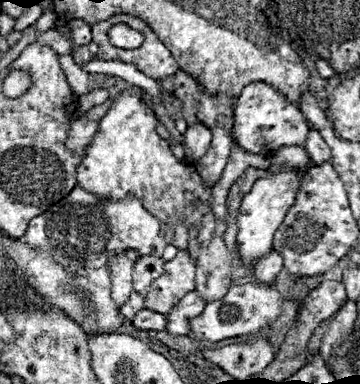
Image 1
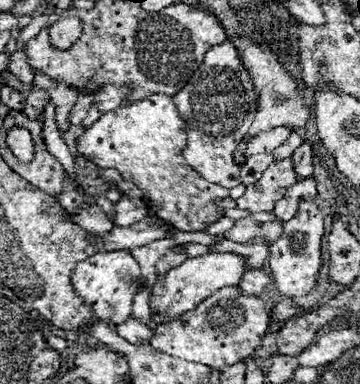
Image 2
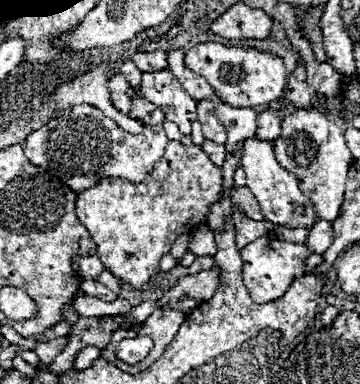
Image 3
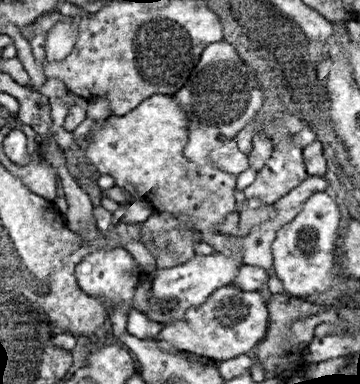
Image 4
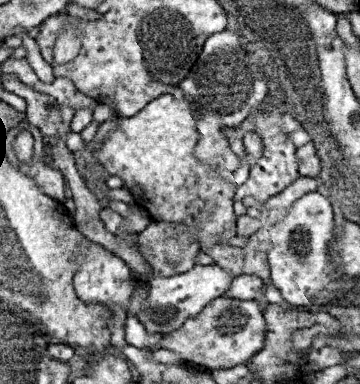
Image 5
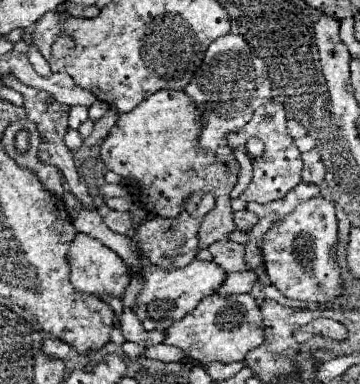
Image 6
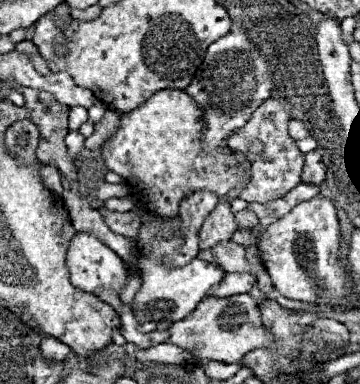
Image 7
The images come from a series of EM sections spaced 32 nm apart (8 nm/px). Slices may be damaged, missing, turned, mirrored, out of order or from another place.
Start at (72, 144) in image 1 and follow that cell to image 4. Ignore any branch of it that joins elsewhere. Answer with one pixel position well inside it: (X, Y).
(99, 109)

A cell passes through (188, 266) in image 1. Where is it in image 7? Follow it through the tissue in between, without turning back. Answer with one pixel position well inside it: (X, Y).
(278, 169)

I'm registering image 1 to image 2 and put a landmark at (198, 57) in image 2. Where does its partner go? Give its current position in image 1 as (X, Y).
(36, 210)

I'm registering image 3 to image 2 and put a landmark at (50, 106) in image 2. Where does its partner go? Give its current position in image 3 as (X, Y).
(95, 319)

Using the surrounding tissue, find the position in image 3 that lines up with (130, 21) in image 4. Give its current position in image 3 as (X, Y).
(0, 235)

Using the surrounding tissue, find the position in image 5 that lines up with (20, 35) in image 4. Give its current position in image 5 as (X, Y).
(28, 36)

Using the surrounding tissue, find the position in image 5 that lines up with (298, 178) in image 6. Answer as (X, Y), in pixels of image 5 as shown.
(295, 173)

